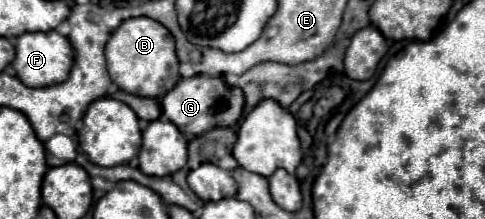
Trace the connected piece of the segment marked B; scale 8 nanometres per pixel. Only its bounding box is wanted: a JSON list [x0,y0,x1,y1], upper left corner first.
[106,16,180,98]

